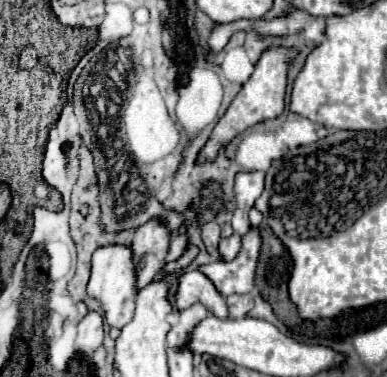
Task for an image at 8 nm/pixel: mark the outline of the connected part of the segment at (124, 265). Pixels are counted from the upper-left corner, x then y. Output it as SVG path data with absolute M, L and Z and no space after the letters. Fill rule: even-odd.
M107 246L99 248L93 254L93 268L91 278L87 284L87 296L99 302L99 308L103 312L103 320L109 328L121 330L131 318L135 308L135 268L133 268L133 254L129 252L129 246Z

